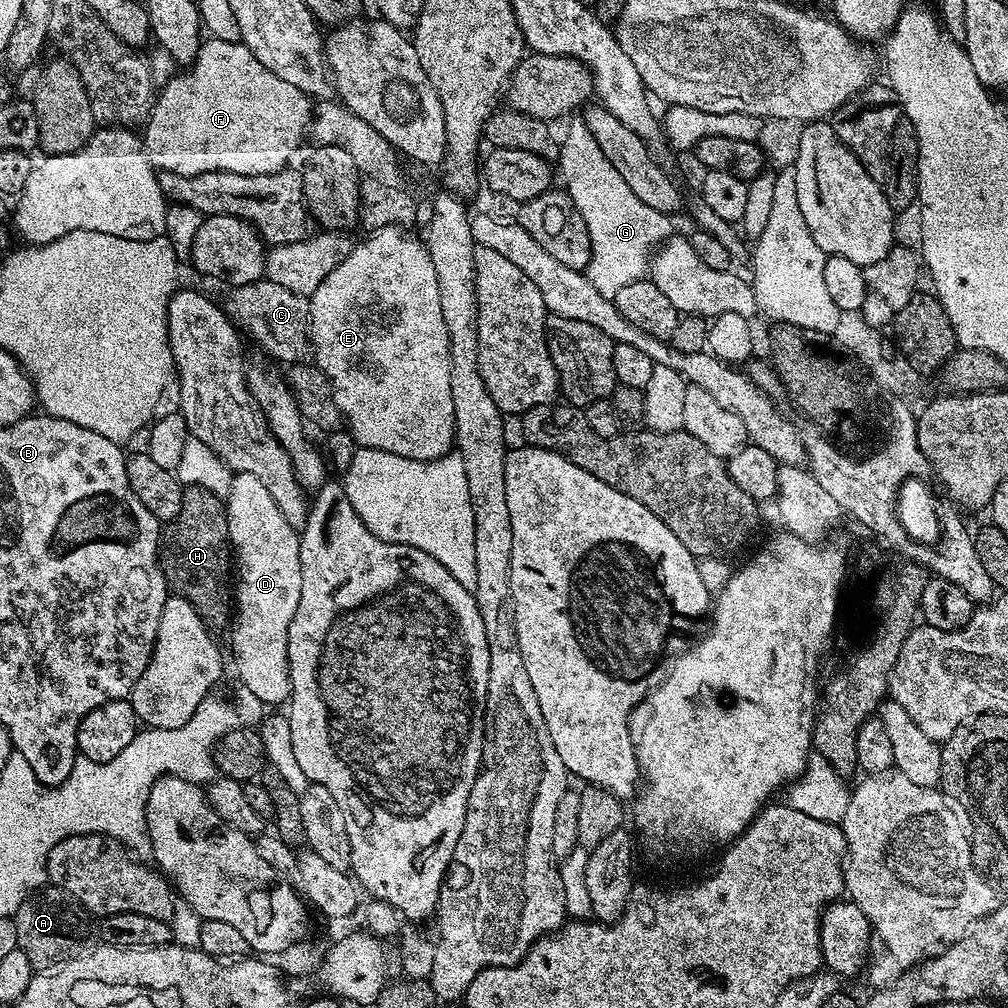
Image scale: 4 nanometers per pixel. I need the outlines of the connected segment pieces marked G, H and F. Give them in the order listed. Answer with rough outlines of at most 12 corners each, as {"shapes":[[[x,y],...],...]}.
{"shapes":[[[583,119],[558,166],[586,222],[585,276],[613,301],[673,233]],[[185,487],[160,569],[205,624],[234,612],[225,501]],[[208,38],[143,129],[37,159],[32,246],[165,235],[158,170],[289,167],[314,116],[244,43]]]}

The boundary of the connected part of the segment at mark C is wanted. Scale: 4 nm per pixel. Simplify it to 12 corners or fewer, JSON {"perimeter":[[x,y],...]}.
{"perimeter":[[235,285],[229,319],[284,366],[310,356],[309,299]]}

